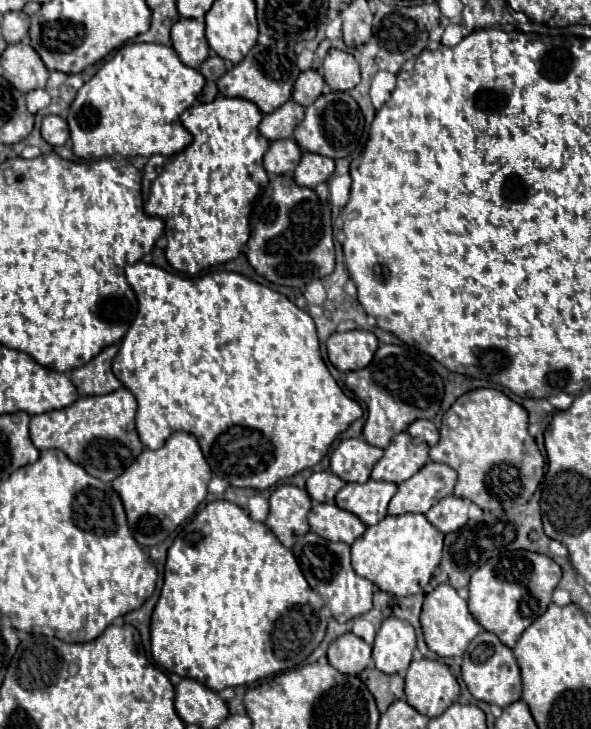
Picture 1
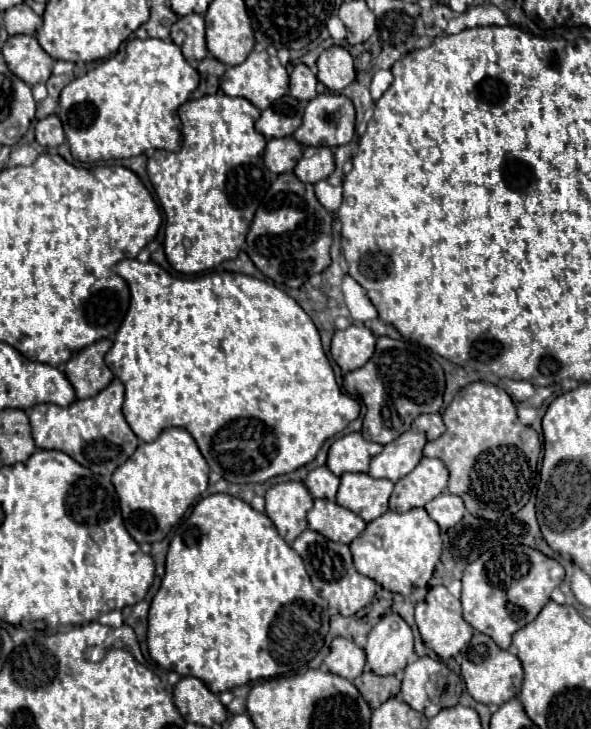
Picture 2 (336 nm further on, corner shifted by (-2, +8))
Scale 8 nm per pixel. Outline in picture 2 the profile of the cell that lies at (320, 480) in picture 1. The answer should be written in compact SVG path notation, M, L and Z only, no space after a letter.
M321 466L321 468L315 468L307 474L305 484L307 484L307 490L311 492L313 498L335 500L335 494L339 488L339 476L335 476L327 466Z

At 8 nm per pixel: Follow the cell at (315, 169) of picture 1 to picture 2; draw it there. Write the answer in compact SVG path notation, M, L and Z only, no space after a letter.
M309 146L303 150L303 158L295 166L295 174L303 182L319 182L331 176L335 170L333 152L327 146Z

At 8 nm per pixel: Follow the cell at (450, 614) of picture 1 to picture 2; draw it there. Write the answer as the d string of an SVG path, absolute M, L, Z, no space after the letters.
M433 586L427 592L427 598L415 606L415 623L419 626L423 644L431 648L439 658L453 658L473 636L473 628L465 622L461 612L461 600L453 598L445 586Z

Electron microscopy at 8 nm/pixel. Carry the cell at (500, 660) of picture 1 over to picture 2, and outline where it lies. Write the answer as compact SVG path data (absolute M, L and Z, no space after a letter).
M475 632L471 642L467 644L467 648L463 650L463 662L461 662L461 674L467 686L467 692L483 704L505 704L507 700L519 696L521 692L521 684L523 684L523 668L521 668L521 660L509 652L503 650L495 644L493 638L489 638L487 634Z

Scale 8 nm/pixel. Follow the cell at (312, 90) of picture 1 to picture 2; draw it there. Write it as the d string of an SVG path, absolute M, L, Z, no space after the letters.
M297 64L293 68L289 94L297 100L311 100L317 96L317 78L305 64Z

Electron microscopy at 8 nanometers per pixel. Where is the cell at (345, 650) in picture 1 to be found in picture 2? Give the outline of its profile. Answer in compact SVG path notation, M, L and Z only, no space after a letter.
M335 638L331 642L331 652L325 658L325 664L337 676L355 680L365 668L365 652L351 638Z

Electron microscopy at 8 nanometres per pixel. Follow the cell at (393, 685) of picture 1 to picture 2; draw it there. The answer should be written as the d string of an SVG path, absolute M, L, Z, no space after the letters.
M365 670L361 676L353 680L353 684L359 688L363 698L369 702L371 708L379 708L385 700L399 694L401 682L395 676L377 676L371 670Z

